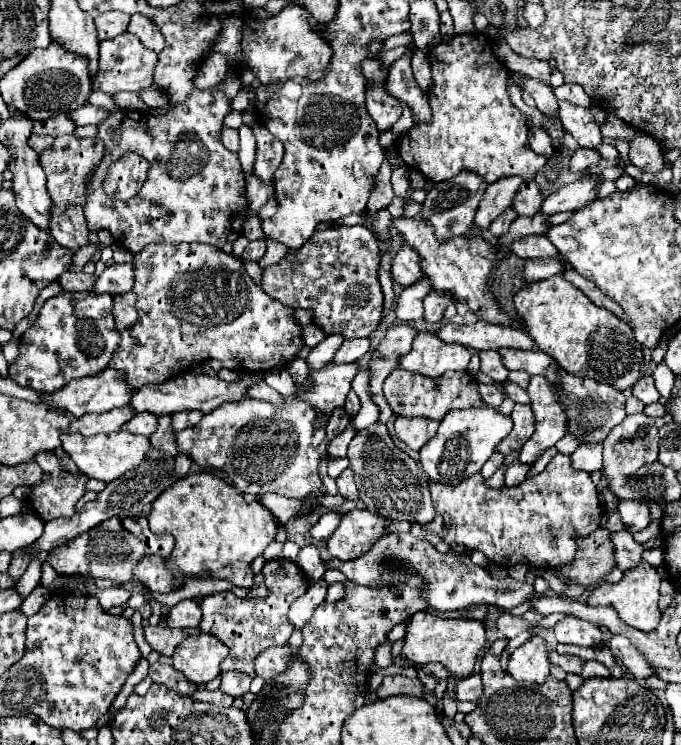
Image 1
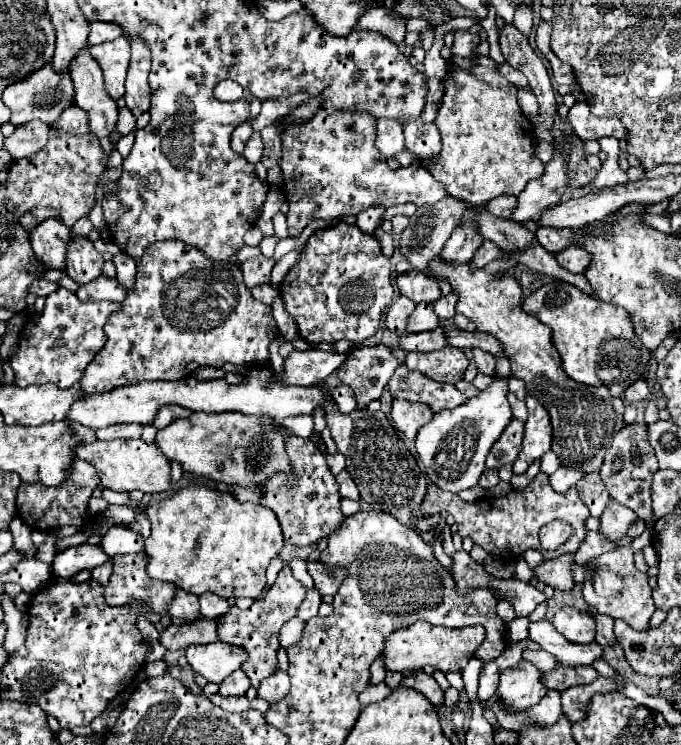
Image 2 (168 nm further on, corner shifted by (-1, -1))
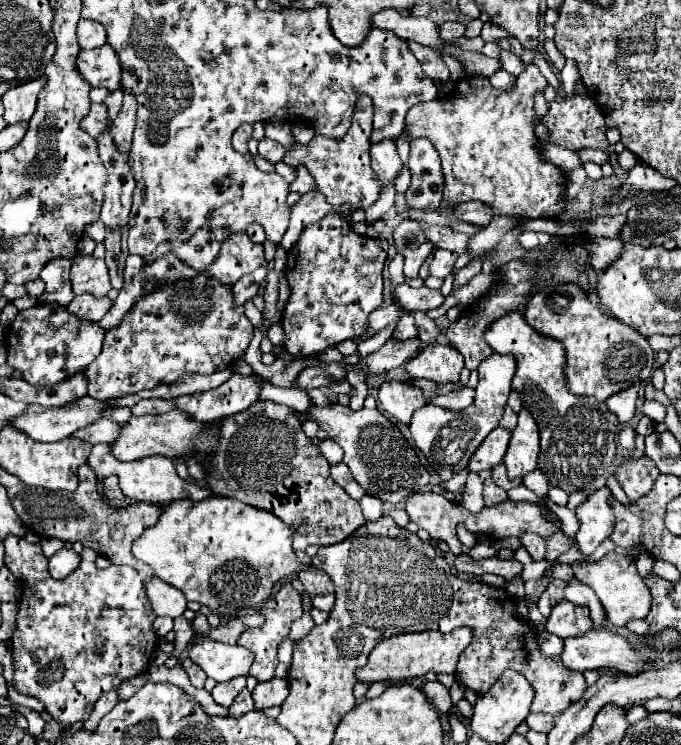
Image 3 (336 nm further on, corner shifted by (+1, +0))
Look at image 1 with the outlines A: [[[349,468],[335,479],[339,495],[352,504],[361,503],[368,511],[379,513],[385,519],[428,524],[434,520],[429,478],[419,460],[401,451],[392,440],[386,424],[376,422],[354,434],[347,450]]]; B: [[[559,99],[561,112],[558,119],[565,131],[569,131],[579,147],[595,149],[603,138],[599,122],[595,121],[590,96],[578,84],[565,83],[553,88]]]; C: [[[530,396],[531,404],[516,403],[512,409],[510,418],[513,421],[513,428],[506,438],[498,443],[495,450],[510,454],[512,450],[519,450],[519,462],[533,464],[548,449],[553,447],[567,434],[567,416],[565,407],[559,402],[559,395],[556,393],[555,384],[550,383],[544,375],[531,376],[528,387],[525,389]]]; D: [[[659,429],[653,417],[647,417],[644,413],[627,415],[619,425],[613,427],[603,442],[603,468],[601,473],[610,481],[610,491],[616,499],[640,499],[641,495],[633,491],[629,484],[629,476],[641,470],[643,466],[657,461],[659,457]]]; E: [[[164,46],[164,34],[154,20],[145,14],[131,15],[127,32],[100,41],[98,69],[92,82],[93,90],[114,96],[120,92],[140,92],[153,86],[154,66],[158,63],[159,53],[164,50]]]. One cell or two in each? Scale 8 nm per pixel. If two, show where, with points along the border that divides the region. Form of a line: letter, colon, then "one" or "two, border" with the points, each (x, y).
A: two, border (350, 467), (357, 486), (360, 502)
B: two, border (559, 102), (566, 101), (577, 106), (587, 106), (590, 108)
C: two, border (531, 404), (534, 429), (518, 449)
D: one
E: two, border (127, 32), (131, 32), (145, 47), (154, 50), (158, 54)

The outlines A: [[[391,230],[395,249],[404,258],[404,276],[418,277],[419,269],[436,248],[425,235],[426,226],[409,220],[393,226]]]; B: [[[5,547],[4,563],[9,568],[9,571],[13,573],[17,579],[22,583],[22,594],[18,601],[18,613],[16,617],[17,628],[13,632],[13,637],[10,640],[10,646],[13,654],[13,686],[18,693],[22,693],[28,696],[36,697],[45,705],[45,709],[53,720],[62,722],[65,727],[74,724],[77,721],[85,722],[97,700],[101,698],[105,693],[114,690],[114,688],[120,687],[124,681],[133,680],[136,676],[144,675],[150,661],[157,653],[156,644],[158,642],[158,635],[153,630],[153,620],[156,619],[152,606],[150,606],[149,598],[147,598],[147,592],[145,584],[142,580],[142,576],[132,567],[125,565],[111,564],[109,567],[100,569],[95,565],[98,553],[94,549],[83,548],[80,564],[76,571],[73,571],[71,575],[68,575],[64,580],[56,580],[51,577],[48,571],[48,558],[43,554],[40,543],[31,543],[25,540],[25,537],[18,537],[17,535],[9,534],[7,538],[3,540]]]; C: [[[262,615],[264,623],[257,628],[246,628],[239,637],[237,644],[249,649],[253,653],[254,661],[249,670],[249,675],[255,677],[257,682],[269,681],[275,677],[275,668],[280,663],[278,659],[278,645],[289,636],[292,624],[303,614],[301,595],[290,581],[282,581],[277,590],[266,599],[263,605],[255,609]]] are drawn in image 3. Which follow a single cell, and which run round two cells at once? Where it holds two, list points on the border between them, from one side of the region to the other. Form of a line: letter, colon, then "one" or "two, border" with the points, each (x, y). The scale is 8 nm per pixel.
A: one
B: one
C: one

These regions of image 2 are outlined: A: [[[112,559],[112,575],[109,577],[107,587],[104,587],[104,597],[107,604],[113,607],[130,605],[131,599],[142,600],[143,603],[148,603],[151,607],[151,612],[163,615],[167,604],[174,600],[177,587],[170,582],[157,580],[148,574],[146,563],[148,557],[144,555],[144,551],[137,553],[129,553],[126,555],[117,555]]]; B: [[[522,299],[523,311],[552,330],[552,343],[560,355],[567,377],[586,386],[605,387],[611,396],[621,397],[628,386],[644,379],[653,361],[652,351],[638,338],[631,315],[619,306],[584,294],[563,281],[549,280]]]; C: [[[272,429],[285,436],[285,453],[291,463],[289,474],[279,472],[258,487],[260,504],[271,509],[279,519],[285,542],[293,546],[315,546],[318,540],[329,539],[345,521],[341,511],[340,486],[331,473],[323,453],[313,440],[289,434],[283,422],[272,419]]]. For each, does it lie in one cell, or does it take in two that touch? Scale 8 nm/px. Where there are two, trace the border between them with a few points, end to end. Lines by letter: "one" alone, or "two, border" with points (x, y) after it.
A: one
B: one
C: one

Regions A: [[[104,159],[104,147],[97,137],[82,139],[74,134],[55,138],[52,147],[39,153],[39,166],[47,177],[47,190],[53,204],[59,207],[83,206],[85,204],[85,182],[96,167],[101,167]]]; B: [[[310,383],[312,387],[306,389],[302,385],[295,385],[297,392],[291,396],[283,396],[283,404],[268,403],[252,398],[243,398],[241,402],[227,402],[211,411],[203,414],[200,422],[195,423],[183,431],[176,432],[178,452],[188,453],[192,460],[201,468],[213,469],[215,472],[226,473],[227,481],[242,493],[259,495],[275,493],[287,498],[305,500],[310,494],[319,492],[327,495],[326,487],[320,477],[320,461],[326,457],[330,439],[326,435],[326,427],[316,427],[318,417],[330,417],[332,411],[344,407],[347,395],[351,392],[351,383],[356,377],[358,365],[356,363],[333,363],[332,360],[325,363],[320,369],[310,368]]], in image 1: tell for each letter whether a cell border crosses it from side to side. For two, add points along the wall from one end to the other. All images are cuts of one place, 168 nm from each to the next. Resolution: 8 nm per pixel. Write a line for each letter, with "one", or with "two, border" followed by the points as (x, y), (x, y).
A: one
B: one

